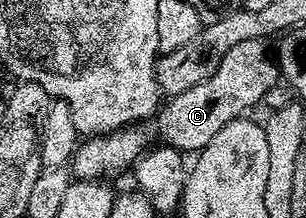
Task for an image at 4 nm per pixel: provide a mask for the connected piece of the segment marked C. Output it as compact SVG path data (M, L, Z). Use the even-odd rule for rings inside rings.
M245 39L245 43L229 47L217 71L213 71L213 75L209 75L205 83L197 83L197 87L189 87L189 91L170 98L156 112L150 124L143 123L138 127L113 129L110 133L88 136L76 148L75 155L69 162L69 169L75 172L76 178L84 181L111 179L107 177L115 177L126 169L128 172L152 144L151 129L155 132L156 142L171 145L177 150L198 151L205 148L209 139L213 139L213 135L217 135L217 131L221 131L225 123L250 114L250 109L262 102L266 92L280 84L279 66L276 58L267 54L267 45L268 42L263 39Z

